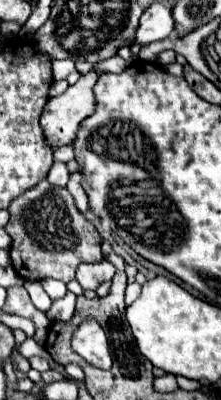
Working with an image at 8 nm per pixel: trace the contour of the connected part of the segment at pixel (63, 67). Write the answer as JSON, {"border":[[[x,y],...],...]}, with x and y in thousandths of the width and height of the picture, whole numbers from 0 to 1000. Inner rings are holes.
{"border":[[[303,145],[290,150],[240,150],[235,158],[235,185],[244,185],[244,200],[299,200],[299,190],[317,180],[344,175],[339,153],[326,145]]]}

